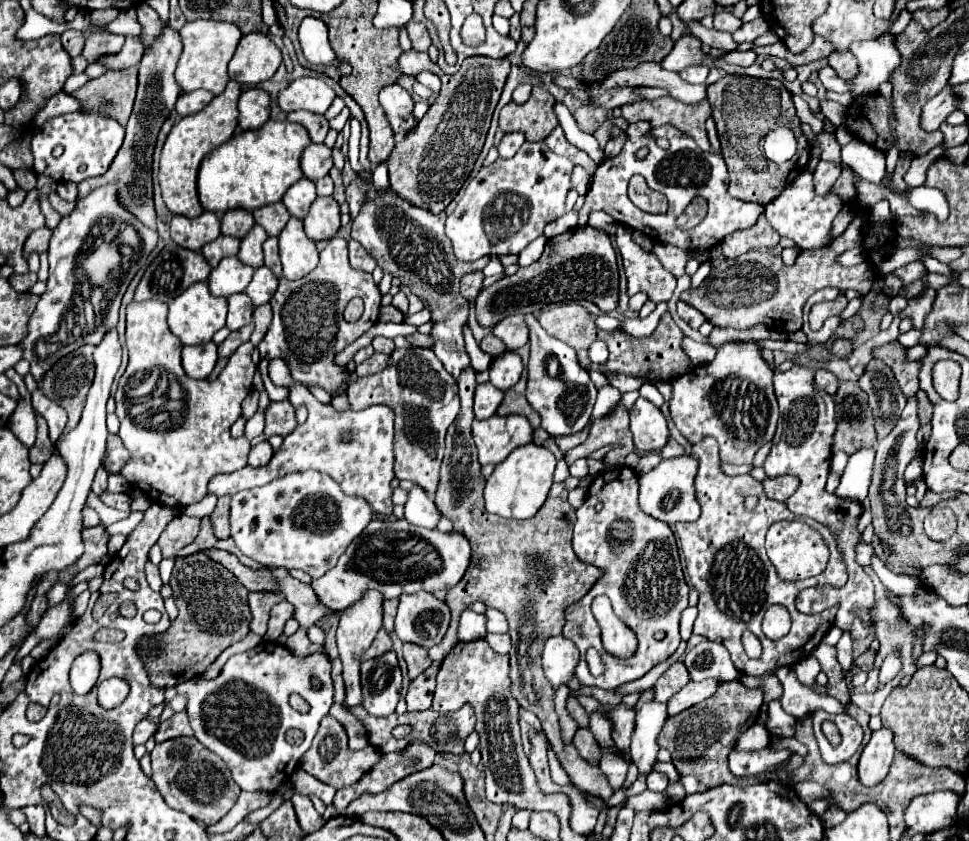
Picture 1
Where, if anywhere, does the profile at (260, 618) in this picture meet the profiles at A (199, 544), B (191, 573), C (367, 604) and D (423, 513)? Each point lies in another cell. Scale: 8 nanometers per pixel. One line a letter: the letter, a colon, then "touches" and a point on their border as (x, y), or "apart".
A: apart
B: touches (249, 611)
C: apart
D: apart

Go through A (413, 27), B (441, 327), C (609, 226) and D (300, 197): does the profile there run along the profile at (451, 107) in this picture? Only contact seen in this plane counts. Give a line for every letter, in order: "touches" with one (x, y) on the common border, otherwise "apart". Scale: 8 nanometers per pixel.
A: touches (419, 51)
B: touches (413, 204)
C: apart
D: apart

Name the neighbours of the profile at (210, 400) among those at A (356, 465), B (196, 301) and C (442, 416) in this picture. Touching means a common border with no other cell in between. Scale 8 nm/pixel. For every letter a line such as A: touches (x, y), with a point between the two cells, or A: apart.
A: touches (223, 473)
B: touches (169, 328)
C: apart

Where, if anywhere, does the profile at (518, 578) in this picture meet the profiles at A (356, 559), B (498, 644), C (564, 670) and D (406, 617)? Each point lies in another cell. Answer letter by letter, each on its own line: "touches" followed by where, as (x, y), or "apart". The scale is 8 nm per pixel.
A: touches (469, 558)
B: touches (510, 642)
C: touches (541, 661)
D: touches (448, 625)

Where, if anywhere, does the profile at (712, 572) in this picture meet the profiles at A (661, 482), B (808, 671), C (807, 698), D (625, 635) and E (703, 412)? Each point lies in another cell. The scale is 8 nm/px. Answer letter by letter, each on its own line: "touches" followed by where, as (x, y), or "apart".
A: touches (694, 494)
B: touches (802, 659)
C: touches (782, 667)
D: apart
E: touches (716, 442)

